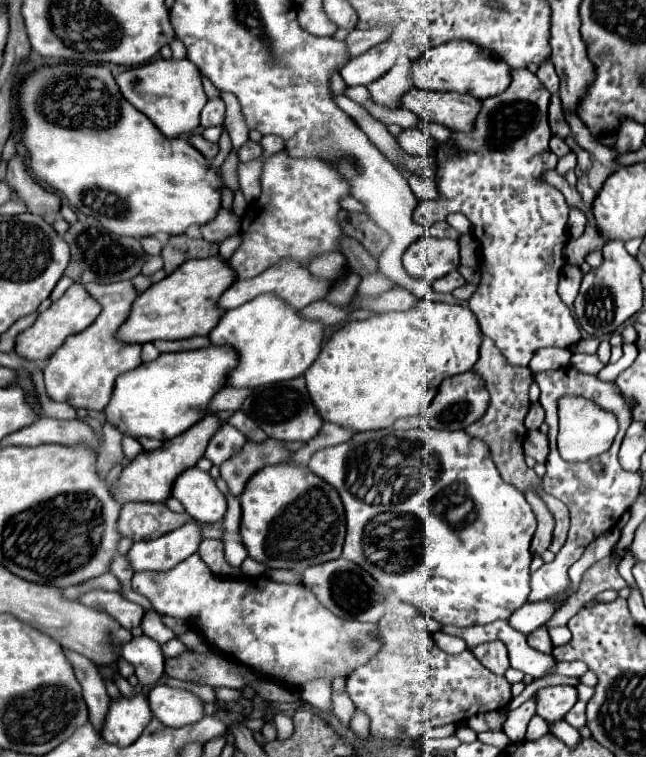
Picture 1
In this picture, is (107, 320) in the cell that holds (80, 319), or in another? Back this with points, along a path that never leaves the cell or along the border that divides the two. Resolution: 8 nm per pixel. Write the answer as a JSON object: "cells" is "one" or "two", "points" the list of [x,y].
{"cells":"two","points":[[43,364],[62,347],[69,336],[76,335],[76,333],[81,333],[84,329],[87,329],[102,312],[102,306],[86,291],[85,284]]}

